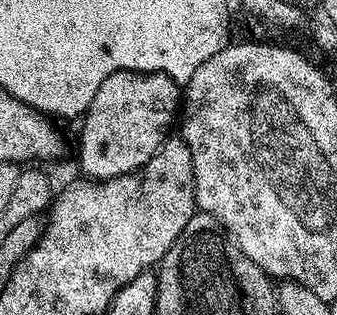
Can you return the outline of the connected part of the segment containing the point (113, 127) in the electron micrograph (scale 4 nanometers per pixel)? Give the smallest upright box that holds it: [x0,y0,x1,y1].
[80,71,182,180]

